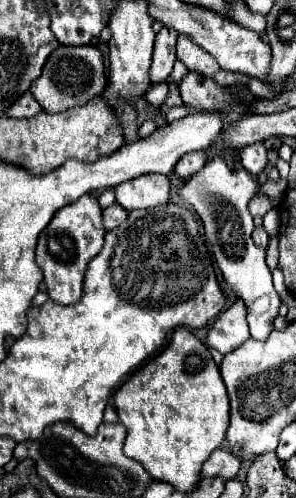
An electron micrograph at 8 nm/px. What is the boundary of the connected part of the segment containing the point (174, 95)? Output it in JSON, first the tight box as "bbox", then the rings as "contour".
{"bbox":[161,76,183,112],"contour":[[[171,76],[167,78],[167,83],[169,86],[169,96],[165,104],[163,104],[161,107],[161,110],[163,110],[163,112],[166,112],[169,108],[183,105],[183,101],[180,97],[180,93],[178,89],[178,84],[175,84],[175,82],[171,80]]]}

